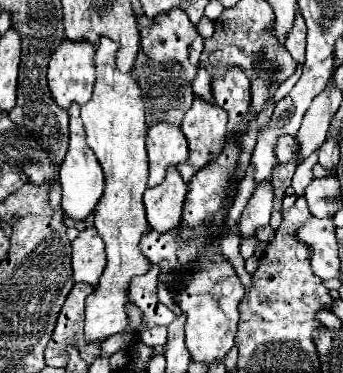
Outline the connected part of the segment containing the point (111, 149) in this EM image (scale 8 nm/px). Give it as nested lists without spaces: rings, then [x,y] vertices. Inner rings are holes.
[[[102,38],[96,48],[96,86],[90,102],[82,108],[82,122],[86,130],[86,142],[94,150],[106,178],[106,188],[94,210],[94,226],[106,244],[108,262],[94,292],[86,298],[86,326],[84,340],[106,340],[128,328],[128,286],[134,276],[142,276],[150,270],[148,258],[140,250],[140,238],[148,232],[142,194],[148,180],[146,158],[146,116],[142,104],[142,92],[132,74],[120,74],[114,64],[118,44],[110,38]]]

